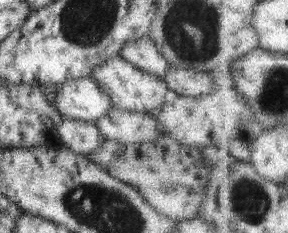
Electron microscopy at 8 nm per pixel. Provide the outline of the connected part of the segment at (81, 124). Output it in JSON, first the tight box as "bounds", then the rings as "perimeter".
{"bounds":[57,115,106,157],"perimeter":[[[63,115],[61,118],[57,133],[64,147],[76,154],[87,157],[90,153],[95,153],[106,140],[94,121],[76,120]]]}

